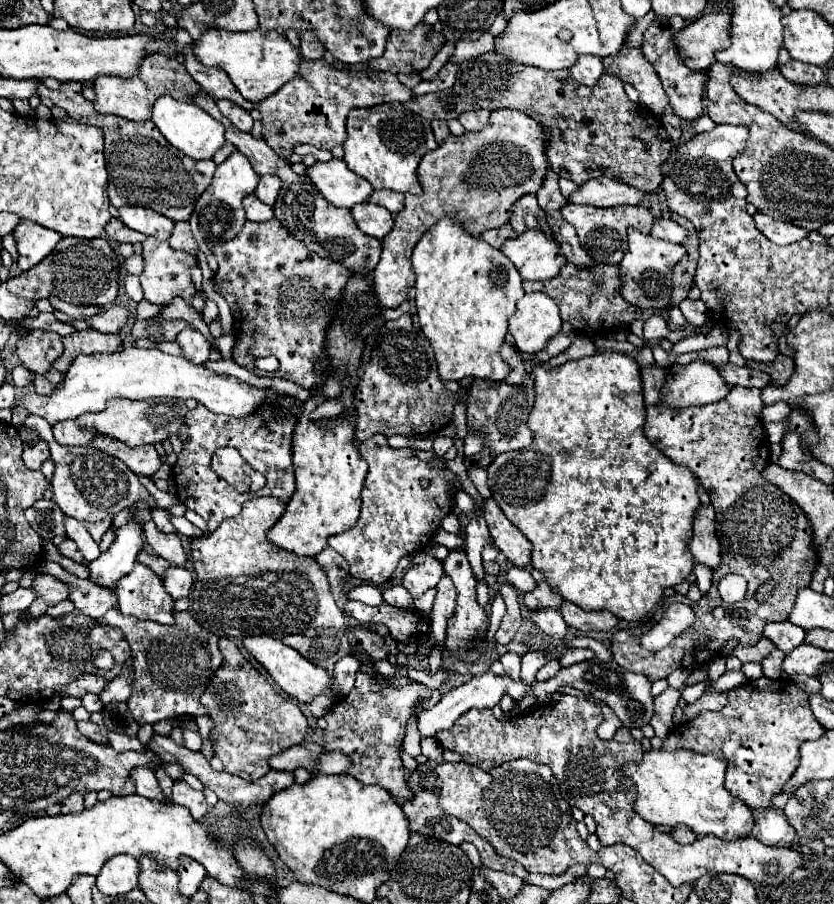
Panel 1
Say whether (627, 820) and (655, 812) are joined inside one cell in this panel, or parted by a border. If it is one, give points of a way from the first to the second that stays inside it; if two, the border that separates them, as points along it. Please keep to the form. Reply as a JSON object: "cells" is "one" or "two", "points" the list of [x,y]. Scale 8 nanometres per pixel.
{"cells":"two","points":[[644,752],[642,760],[624,764],[622,772],[636,787],[633,805],[635,813],[640,815],[645,821],[650,821],[657,825]]}

